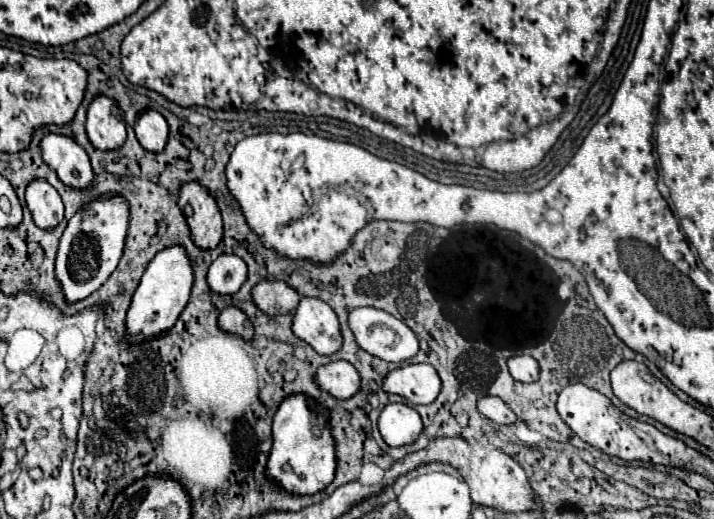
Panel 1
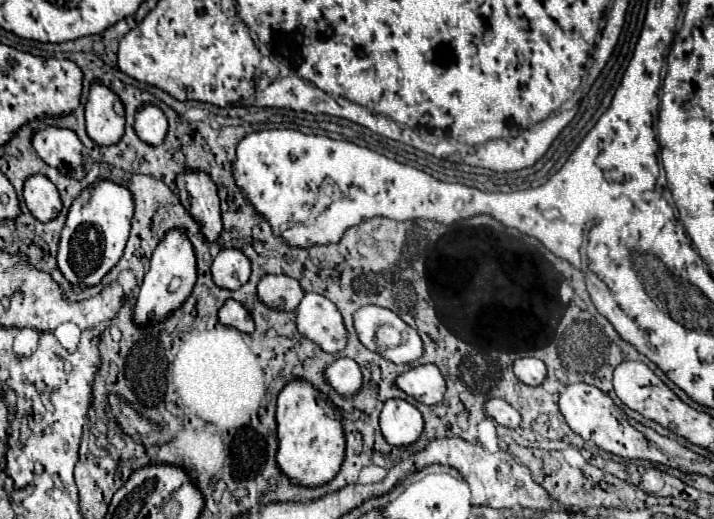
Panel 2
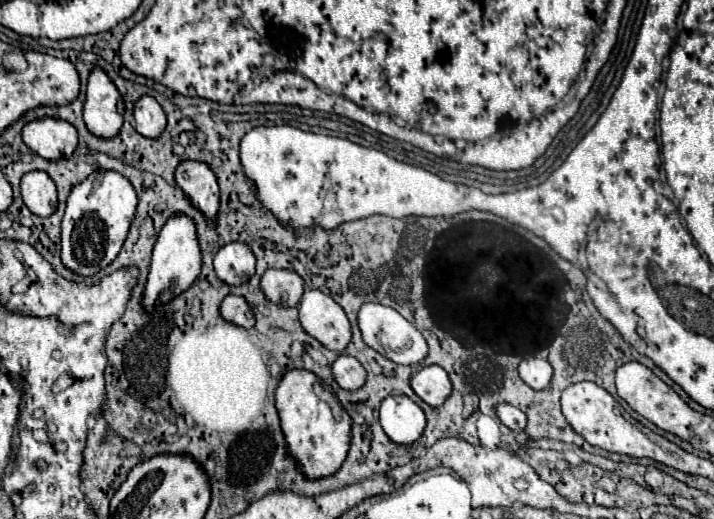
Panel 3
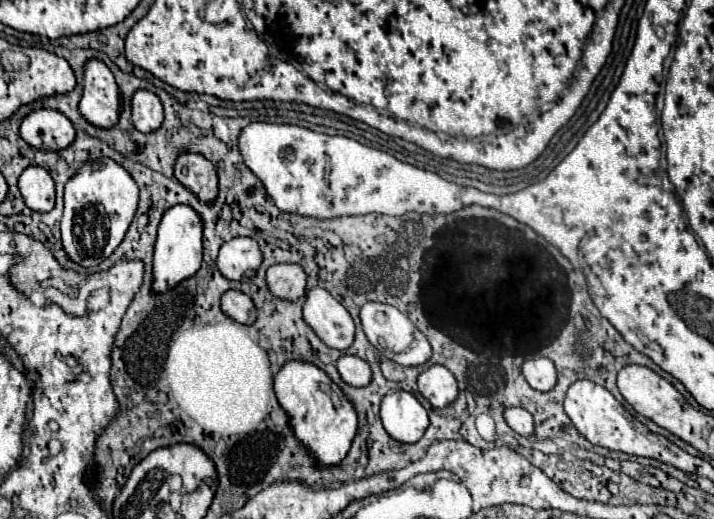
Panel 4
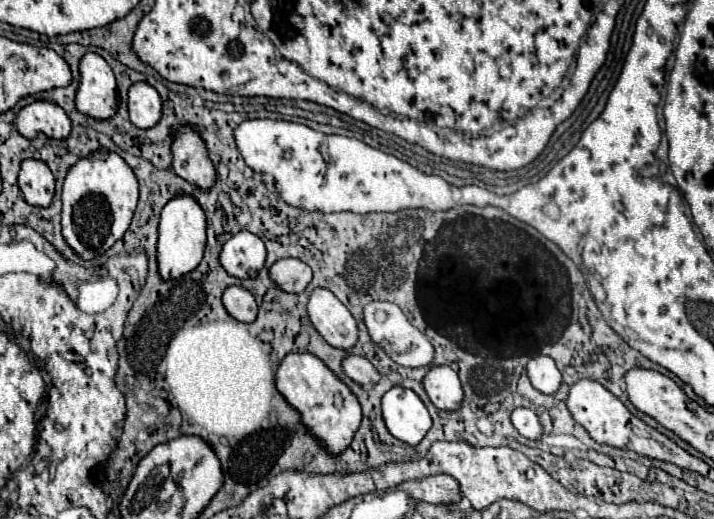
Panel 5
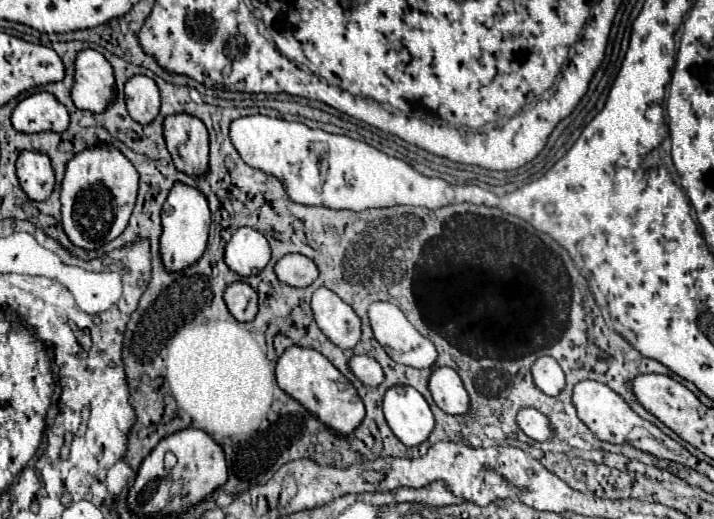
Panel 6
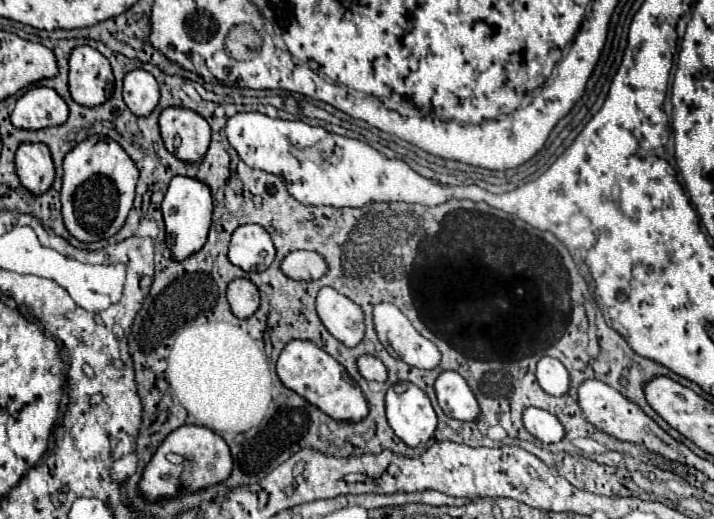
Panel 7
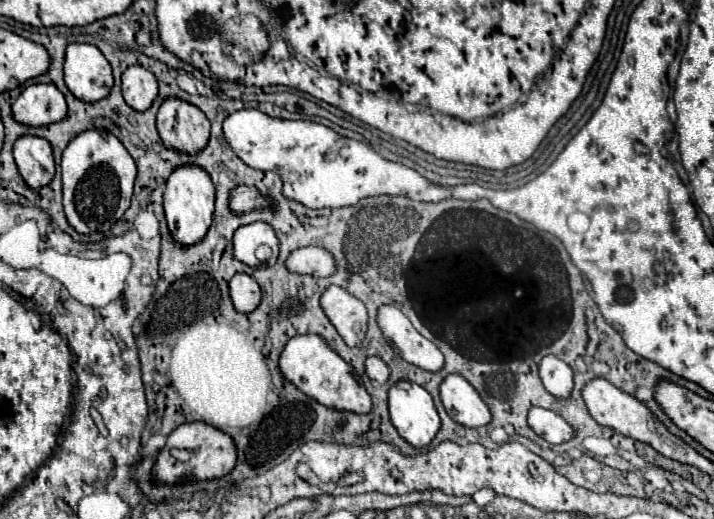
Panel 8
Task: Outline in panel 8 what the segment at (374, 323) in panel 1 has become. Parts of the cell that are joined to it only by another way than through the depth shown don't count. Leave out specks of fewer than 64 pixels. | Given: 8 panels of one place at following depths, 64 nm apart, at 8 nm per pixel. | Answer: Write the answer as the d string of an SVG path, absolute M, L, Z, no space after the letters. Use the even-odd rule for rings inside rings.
M388 304L378 308L378 326L384 340L388 340L406 362L432 372L444 366L444 356L436 344L426 340L396 306Z

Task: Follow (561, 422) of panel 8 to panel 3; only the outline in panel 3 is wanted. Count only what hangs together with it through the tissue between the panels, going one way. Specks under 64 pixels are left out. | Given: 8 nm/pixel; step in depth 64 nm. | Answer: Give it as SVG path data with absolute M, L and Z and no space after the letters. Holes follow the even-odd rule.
M496 404L496 416L500 418L500 422L504 426L508 426L510 430L524 430L526 426L526 414L510 404Z

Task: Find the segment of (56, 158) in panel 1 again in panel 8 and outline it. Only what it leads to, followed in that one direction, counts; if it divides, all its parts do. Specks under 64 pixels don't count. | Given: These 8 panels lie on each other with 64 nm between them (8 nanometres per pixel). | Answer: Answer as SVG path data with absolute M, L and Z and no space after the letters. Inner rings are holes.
M30 84L12 104L14 120L28 126L46 126L64 120L66 100L54 84Z

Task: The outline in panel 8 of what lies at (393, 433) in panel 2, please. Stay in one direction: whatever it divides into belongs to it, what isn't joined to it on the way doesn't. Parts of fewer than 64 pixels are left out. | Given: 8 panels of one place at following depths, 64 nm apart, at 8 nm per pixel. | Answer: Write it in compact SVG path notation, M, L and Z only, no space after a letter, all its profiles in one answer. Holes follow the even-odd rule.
M400 380L390 388L388 410L398 434L414 448L428 446L440 428L432 396L410 380Z

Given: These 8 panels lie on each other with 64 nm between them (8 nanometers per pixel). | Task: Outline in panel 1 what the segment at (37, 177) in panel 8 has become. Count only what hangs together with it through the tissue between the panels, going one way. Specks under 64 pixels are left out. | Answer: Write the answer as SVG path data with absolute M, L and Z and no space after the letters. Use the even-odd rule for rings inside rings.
M32 180L28 184L26 204L34 218L34 224L42 230L56 228L64 220L62 198L46 180Z

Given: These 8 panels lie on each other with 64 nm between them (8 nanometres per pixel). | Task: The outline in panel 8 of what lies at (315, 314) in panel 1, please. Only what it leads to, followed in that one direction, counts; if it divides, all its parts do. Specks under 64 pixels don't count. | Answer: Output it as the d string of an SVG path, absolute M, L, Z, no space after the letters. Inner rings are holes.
M328 286L320 298L320 306L330 324L348 346L358 346L366 336L366 306L338 286Z

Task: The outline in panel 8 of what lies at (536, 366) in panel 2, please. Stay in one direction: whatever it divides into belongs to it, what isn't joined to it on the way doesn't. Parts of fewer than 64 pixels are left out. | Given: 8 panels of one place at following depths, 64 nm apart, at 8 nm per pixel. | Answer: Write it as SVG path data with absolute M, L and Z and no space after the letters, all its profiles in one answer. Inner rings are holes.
M544 356L540 362L540 380L556 398L568 398L572 392L572 368L556 356Z

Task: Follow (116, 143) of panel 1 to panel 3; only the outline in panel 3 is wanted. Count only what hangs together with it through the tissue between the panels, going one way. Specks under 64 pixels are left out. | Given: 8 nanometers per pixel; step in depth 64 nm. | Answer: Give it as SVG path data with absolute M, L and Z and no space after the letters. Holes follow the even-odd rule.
M94 70L88 78L84 102L84 122L90 134L108 140L120 132L124 122L120 100L122 96L110 78L102 70Z

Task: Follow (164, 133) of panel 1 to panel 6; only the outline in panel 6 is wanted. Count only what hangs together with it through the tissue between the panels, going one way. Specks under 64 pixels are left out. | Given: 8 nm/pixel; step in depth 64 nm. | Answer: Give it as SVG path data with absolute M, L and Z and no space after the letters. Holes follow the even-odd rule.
M134 76L126 82L126 106L132 120L150 124L160 112L160 94L152 78Z

